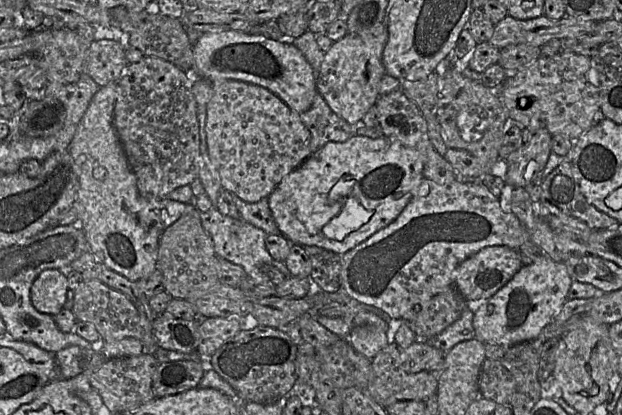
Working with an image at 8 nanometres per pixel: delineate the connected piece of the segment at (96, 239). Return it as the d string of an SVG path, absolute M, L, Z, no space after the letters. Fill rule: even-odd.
M116 82L102 86L85 111L67 151L75 163L78 191L70 208L77 213L88 250L109 269L137 282L157 269L163 222L160 200L145 197L137 188L123 146L113 125Z

